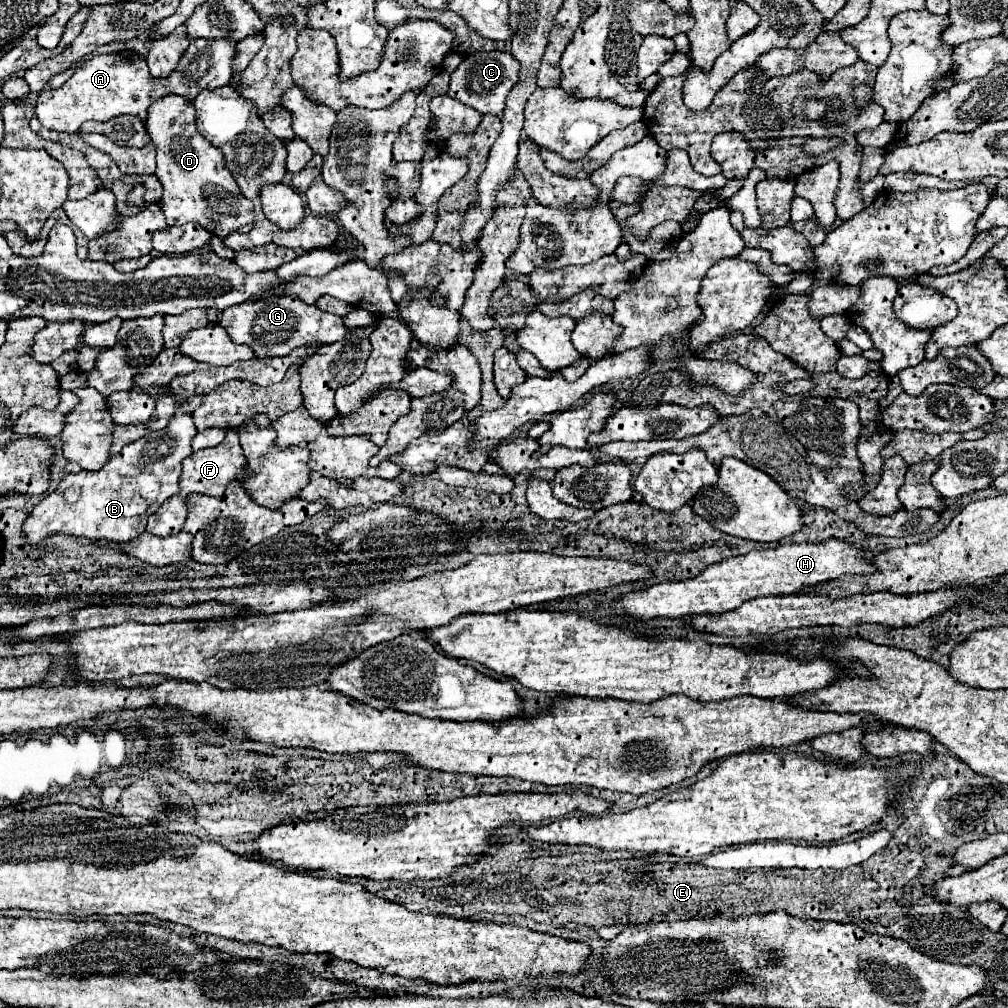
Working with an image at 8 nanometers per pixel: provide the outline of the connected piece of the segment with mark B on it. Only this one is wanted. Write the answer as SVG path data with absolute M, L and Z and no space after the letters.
M180 408L170 418L168 426L150 432L144 438L124 446L110 462L98 470L82 470L78 474L68 474L60 486L48 494L26 518L22 530L28 544L38 544L50 534L64 532L72 536L84 536L90 540L108 542L128 542L138 538L146 530L148 516L170 496L178 494L180 464L192 454L190 440L196 436L196 426L192 416L180 412Z

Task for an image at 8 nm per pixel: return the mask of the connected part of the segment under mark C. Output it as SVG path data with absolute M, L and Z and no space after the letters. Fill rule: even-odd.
M476 52L466 56L460 62L460 66L450 74L448 96L466 106L472 106L482 114L502 116L506 96L514 88L518 76L520 76L520 64L510 52Z

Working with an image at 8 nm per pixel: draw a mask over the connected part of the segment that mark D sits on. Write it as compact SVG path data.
M164 96L154 100L146 118L148 134L156 144L156 178L162 182L162 212L168 226L198 222L218 238L226 238L254 220L254 204L240 194L232 172L224 168L224 154L196 130L194 106L182 96Z

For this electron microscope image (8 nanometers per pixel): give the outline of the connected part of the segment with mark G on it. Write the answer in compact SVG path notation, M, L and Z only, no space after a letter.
M266 296L256 302L244 302L232 306L222 312L218 324L224 326L232 342L250 346L256 358L286 356L290 350L304 346L308 342L330 344L330 342L344 340L348 334L340 316L324 312L318 306L310 306L296 296Z

